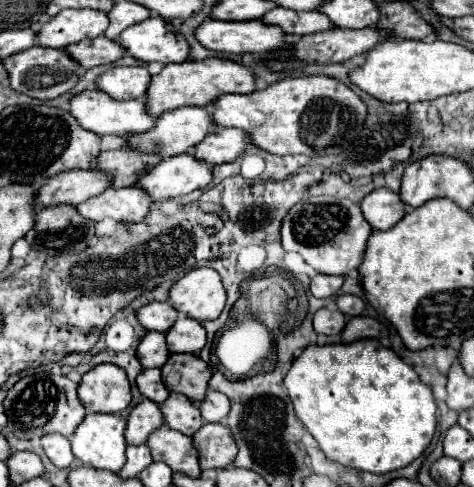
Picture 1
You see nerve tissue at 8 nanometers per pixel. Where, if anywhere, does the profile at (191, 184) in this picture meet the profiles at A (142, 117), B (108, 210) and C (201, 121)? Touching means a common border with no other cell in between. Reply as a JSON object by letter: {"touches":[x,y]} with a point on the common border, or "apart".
{"A":"apart","B":{"touches":[147,191]},"C":{"touches":[177,154]}}

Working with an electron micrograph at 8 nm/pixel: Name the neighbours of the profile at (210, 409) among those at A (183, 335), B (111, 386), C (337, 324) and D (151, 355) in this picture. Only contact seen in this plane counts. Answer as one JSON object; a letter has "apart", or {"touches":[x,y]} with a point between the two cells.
{"A":"apart","B":"apart","C":"apart","D":"apart"}

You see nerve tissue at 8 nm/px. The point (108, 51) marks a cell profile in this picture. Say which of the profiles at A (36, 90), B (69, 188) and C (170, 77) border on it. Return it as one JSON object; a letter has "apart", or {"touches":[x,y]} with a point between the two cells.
{"A":{"touches":[75,59]},"B":"apart","C":"apart"}

